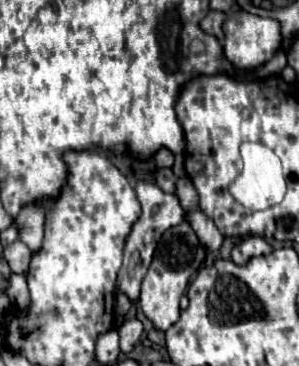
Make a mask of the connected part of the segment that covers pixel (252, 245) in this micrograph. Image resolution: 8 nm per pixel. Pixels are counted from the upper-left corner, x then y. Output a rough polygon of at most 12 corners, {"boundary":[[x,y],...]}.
{"boundary":[[257,234],[243,236],[231,250],[235,264],[273,248]]}

